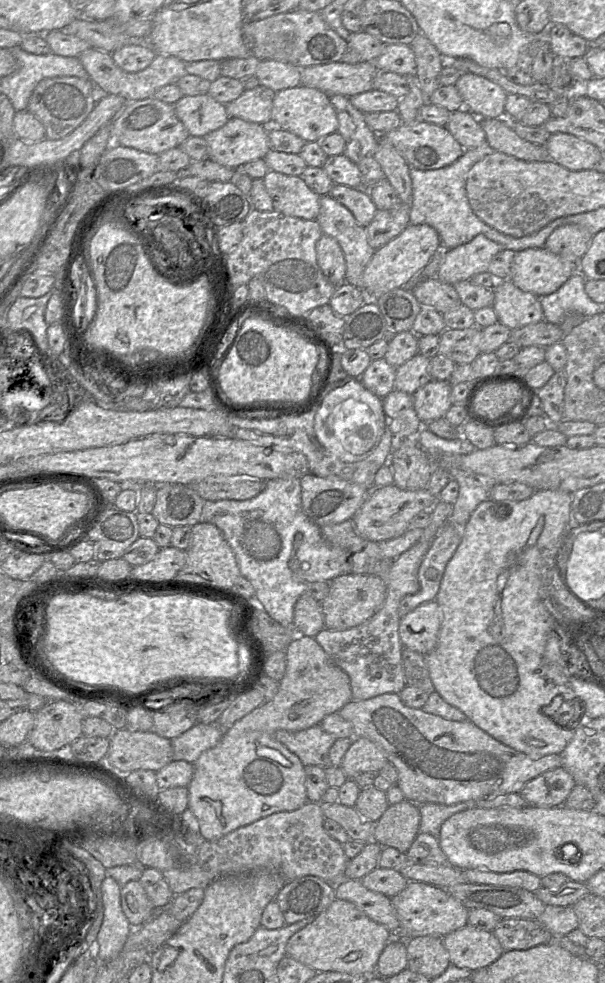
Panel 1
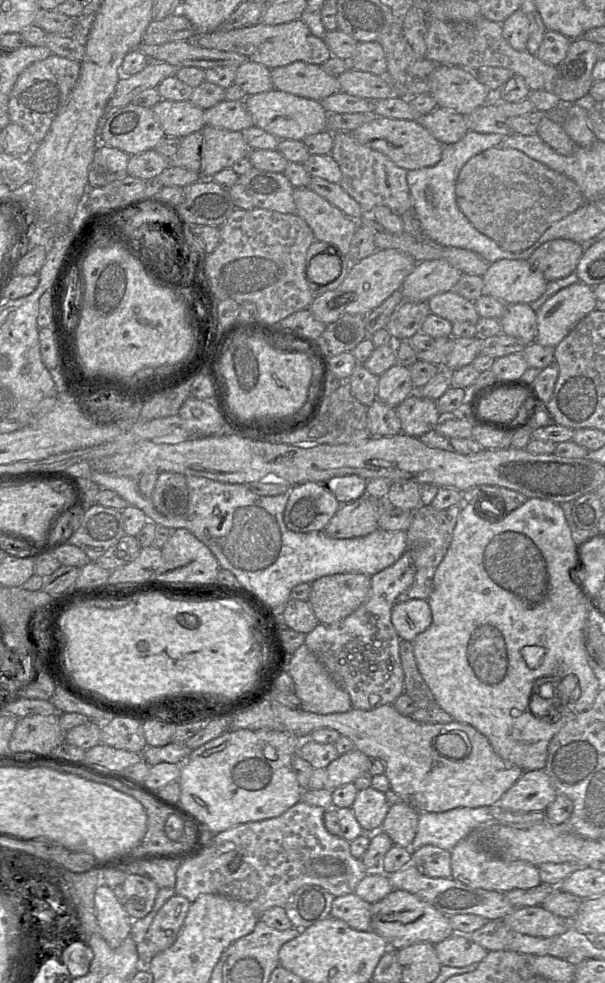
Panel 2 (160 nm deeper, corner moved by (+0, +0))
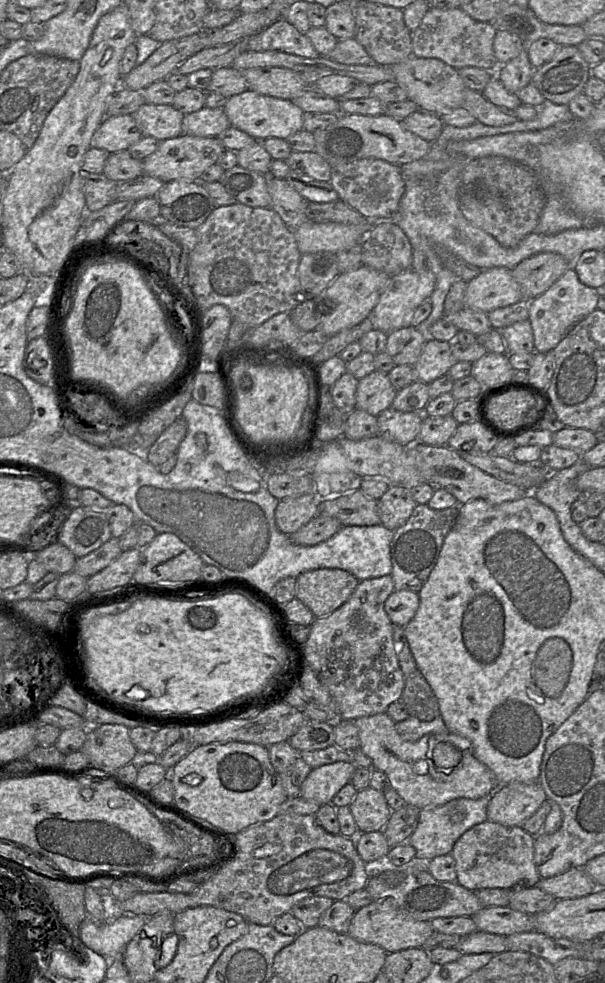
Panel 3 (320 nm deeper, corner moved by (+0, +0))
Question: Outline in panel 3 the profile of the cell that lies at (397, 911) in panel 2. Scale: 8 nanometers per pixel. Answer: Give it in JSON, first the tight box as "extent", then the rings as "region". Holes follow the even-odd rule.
{"extent":[347,901,433,953],"region":[[[376,901],[355,911],[347,932],[355,940],[377,945],[387,953],[408,948],[423,948],[423,944],[433,933],[430,922],[415,920],[394,905]]]}

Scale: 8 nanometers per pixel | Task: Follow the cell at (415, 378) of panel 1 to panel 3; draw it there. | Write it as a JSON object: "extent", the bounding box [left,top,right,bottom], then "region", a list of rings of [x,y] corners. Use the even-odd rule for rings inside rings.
{"extent":[356,371,398,416],"region":[[[373,371],[358,381],[356,409],[378,416],[391,407],[398,390],[392,385],[388,373]]]}

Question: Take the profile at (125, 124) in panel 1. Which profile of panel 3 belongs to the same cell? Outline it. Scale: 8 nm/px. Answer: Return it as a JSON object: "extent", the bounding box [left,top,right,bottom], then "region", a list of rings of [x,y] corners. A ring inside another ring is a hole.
{"extent":[91,114,142,153],"region":[[[131,114],[105,116],[92,137],[91,147],[115,153],[127,150],[142,137]]]}

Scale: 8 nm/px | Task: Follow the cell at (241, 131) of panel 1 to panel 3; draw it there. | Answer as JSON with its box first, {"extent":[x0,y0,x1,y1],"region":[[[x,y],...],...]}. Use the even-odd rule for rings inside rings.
{"extent":[143,134,225,183],"region":[[[181,134],[178,137],[160,141],[158,148],[144,158],[143,174],[159,178],[164,183],[173,180],[199,181],[201,174],[217,162],[225,150],[217,137],[199,137]]]}

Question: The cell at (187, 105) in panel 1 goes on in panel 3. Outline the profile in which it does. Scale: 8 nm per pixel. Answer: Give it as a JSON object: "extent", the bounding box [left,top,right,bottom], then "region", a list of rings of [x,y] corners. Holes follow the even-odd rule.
{"extent":[131,103,184,141],"region":[[[145,103],[131,114],[143,136],[159,141],[178,137],[182,134],[184,115],[171,104]]]}

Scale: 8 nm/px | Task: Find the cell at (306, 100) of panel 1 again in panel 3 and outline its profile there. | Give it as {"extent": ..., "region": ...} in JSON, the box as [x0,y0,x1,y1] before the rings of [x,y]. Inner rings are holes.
{"extent":[223,90,305,141],"region":[[[252,90],[230,96],[223,108],[231,126],[246,132],[257,141],[267,138],[287,139],[303,127],[305,113],[291,100],[259,94]]]}

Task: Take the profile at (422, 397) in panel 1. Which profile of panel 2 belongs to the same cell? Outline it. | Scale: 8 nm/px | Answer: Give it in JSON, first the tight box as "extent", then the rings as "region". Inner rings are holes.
{"extent":[395,394,443,437],"region":[[[414,394],[409,395],[395,410],[401,421],[402,433],[413,437],[435,429],[443,418],[434,400]]]}

